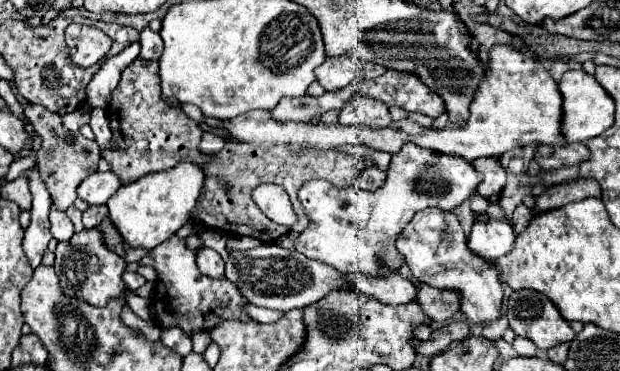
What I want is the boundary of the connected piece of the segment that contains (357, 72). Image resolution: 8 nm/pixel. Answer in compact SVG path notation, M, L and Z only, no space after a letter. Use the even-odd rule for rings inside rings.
M328 57L320 67L316 67L314 73L324 89L342 89L364 77L362 63L350 57Z

